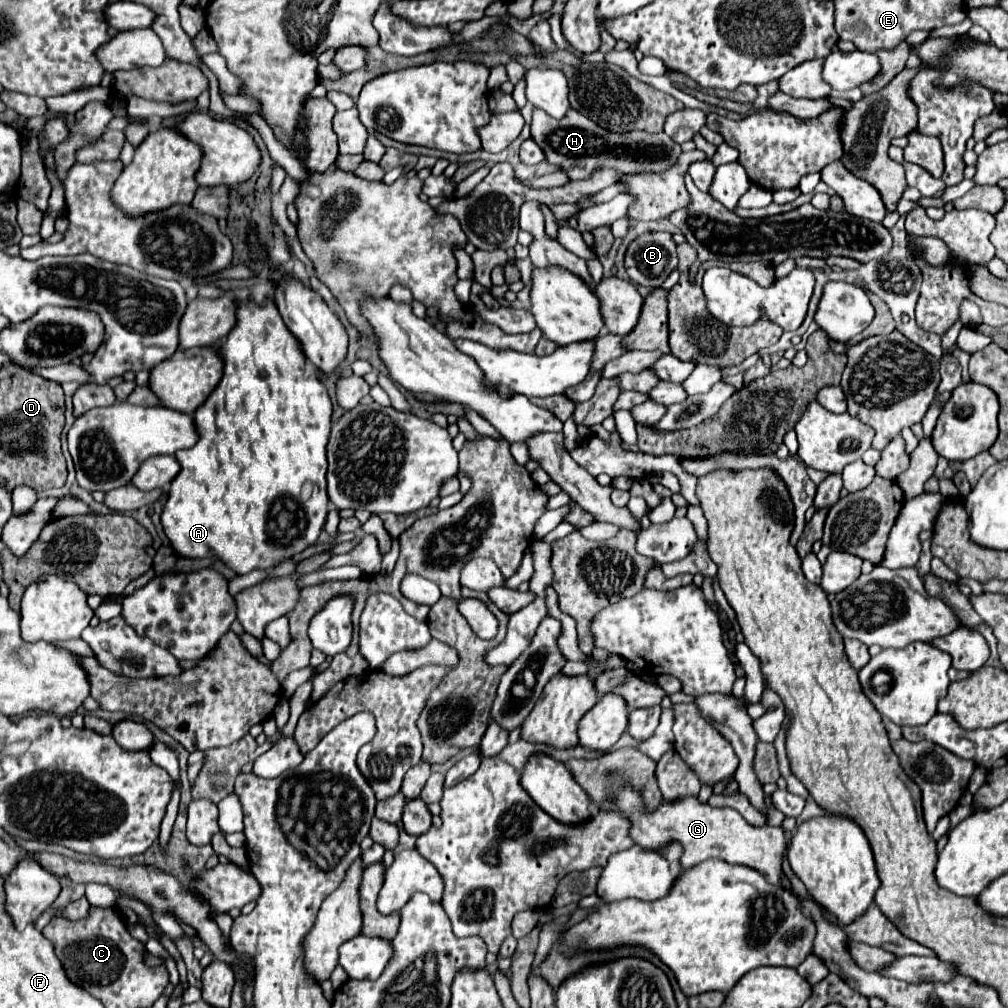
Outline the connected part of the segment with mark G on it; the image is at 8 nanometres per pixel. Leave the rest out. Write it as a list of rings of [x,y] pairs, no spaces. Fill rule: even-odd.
[[[630,786],[616,790],[616,804],[622,814],[632,822],[630,836],[642,848],[660,850],[672,842],[680,842],[684,854],[680,856],[682,870],[688,870],[704,860],[720,858],[728,864],[750,866],[764,874],[764,878],[774,884],[782,886],[780,870],[782,870],[782,852],[784,852],[784,834],[782,828],[774,826],[752,826],[748,824],[736,810],[732,808],[712,808],[710,804],[700,804],[698,798],[684,798],[678,802],[660,802],[654,812],[644,812],[644,804],[638,792]]]

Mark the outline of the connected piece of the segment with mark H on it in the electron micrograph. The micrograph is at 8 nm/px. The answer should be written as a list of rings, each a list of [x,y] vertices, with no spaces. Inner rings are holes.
[[[534,108],[532,112],[532,126],[530,126],[530,138],[542,148],[546,160],[554,166],[560,166],[570,180],[582,180],[588,178],[596,164],[606,164],[612,168],[618,168],[622,174],[634,174],[634,172],[656,172],[666,170],[676,164],[676,158],[680,156],[680,144],[672,142],[664,132],[660,134],[648,134],[648,132],[628,132],[628,134],[614,134],[600,126],[596,126],[590,118],[578,114],[576,110],[568,110],[566,118],[550,118],[540,108]]]

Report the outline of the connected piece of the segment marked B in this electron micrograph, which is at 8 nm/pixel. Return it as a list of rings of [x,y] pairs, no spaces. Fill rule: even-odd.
[[[670,232],[642,234],[626,252],[626,272],[630,280],[648,288],[660,288],[676,266],[676,242]]]

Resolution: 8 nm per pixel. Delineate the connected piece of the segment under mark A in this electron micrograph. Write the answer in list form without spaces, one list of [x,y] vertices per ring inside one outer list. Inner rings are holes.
[[[270,300],[266,308],[260,308],[256,304],[244,304],[240,302],[238,308],[238,322],[234,326],[234,330],[228,334],[226,344],[222,344],[222,356],[224,356],[224,376],[220,380],[220,384],[216,386],[216,390],[208,396],[208,400],[194,412],[194,420],[196,420],[196,428],[200,434],[200,440],[188,448],[188,450],[178,450],[176,458],[182,466],[180,474],[172,480],[170,490],[168,490],[168,500],[164,504],[162,510],[162,526],[164,526],[164,534],[170,540],[170,546],[174,550],[176,556],[182,558],[208,558],[208,556],[216,556],[220,558],[228,568],[232,568],[238,576],[248,574],[252,570],[270,570],[290,558],[294,558],[296,554],[304,552],[308,546],[316,544],[322,526],[326,522],[328,516],[328,494],[326,494],[326,444],[328,444],[328,436],[330,436],[330,416],[332,416],[332,402],[328,398],[326,388],[322,386],[322,382],[318,380],[318,376],[308,378],[306,374],[306,358],[302,354],[302,348],[298,344],[298,340],[290,334],[290,330],[284,326],[278,308],[274,306],[274,302]],[[310,484],[312,492],[304,494],[304,486]]]

